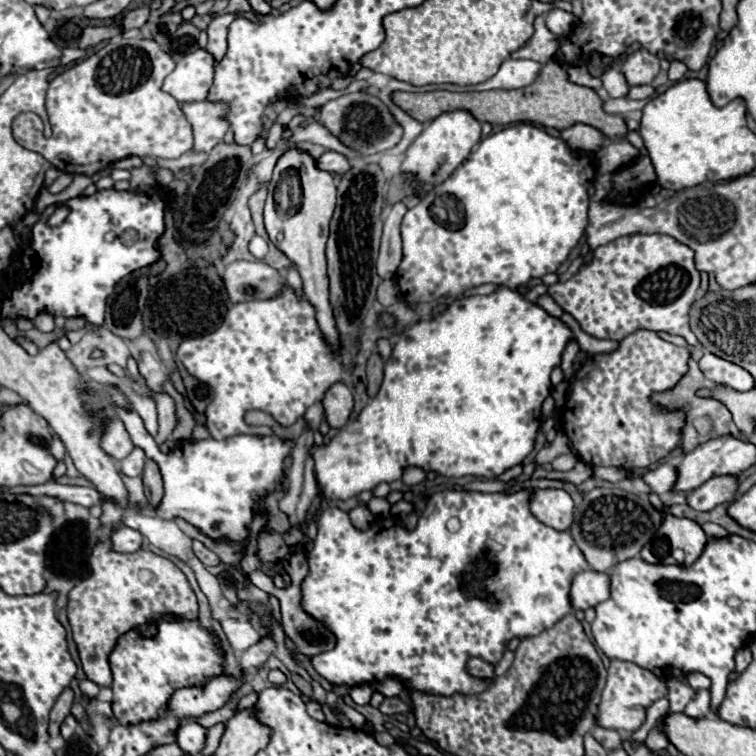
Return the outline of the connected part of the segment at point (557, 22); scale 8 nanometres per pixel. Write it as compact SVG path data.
M552 9L546 15L546 27L554 33L554 35L568 35L574 27L574 15L562 9Z

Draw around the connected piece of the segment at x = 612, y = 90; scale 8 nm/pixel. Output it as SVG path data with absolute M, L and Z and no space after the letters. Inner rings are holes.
M614 67L602 75L602 83L610 97L626 97L630 91L628 83L624 81L624 75L620 73L620 69L614 69Z

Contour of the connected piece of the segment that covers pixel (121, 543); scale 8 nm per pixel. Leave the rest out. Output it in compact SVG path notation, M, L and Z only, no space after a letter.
M120 527L114 531L110 541L112 541L112 549L116 553L134 553L140 549L142 535L130 527Z

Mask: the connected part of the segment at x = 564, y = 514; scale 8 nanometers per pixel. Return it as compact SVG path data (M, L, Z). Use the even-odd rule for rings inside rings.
M534 489L528 497L530 513L544 525L566 531L572 523L574 501L564 489Z

